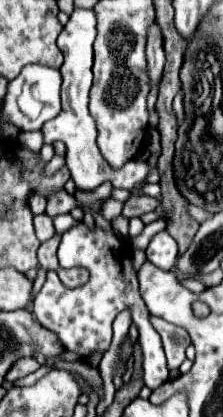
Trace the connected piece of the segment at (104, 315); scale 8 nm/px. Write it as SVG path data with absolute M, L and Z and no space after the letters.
M84 223L68 229L62 235L58 245L58 263L60 267L84 267L90 271L90 281L82 287L68 289L58 279L56 271L46 271L46 281L42 289L34 297L34 315L36 319L54 331L68 351L76 351L82 359L88 357L92 351L106 351L112 343L112 321L114 317L124 311L132 309L132 321L138 327L138 342L143 355L143 381L146 387L156 389L160 383L168 379L166 357L162 349L160 335L150 323L148 309L138 293L138 279L132 269L130 253L132 251L126 241L120 241L112 231L104 233L102 229L94 227L90 231Z

